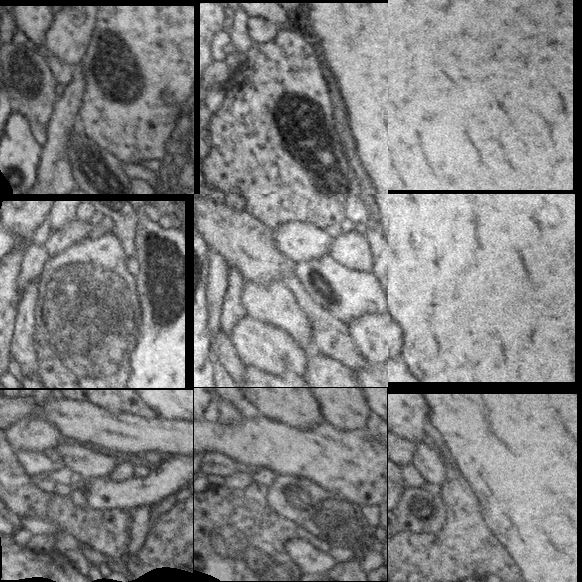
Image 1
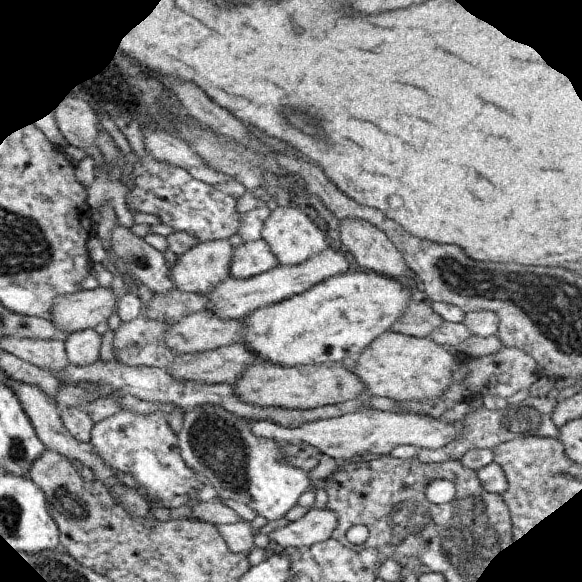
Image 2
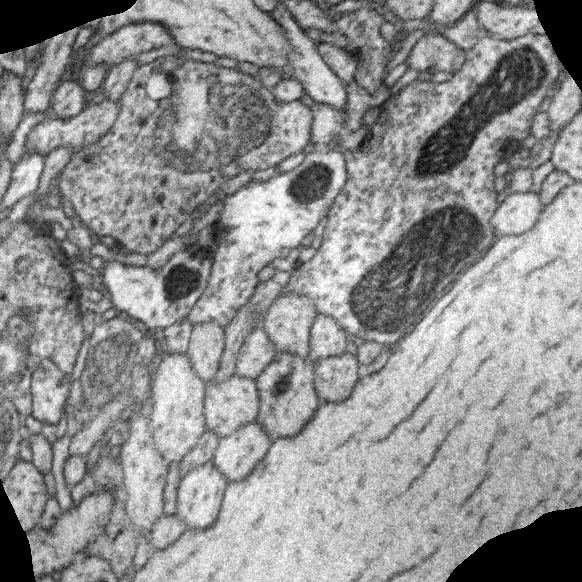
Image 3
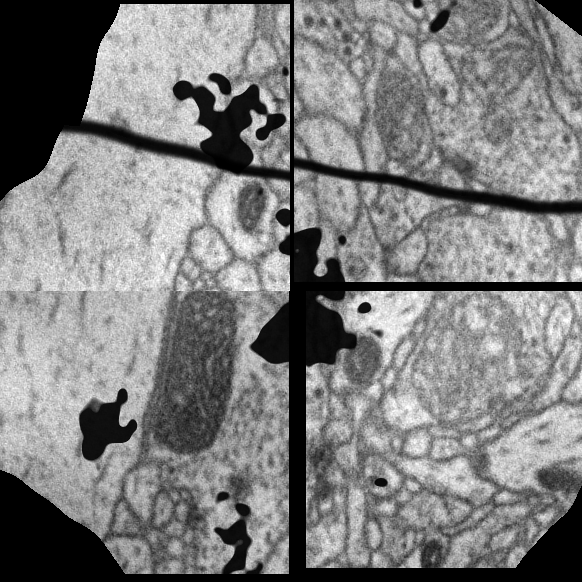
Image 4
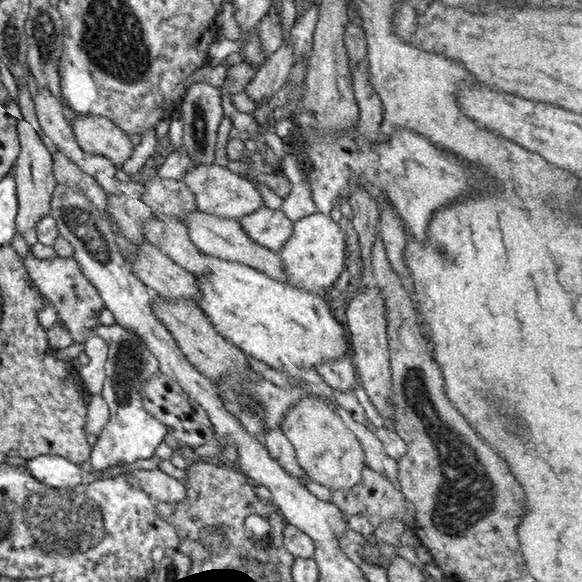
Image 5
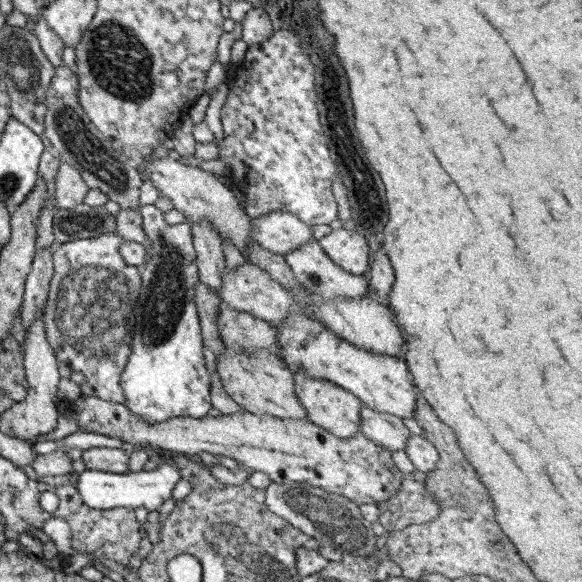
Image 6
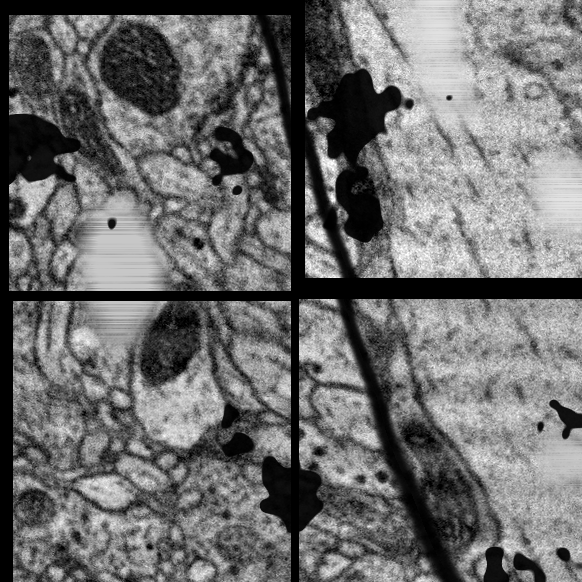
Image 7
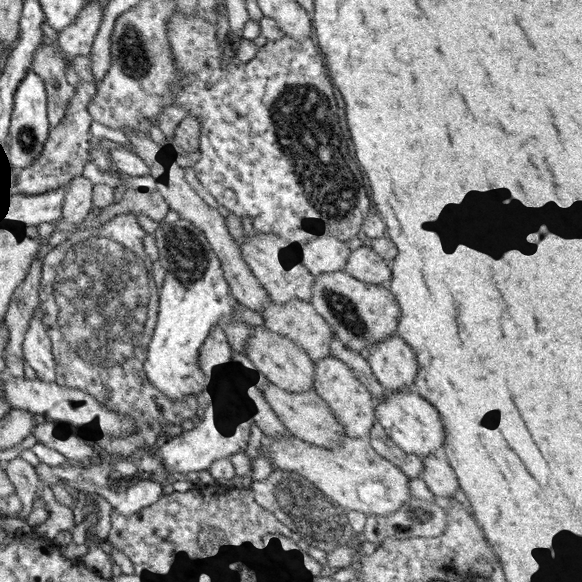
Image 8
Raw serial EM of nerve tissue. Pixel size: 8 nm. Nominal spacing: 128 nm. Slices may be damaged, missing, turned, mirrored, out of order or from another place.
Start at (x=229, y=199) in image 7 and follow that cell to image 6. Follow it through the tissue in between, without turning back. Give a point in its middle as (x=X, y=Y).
(x=209, y=259)

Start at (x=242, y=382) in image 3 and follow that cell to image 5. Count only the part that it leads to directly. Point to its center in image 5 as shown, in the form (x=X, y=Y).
(x=325, y=446)

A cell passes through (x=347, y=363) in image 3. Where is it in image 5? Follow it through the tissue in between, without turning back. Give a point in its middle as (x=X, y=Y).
(x=312, y=259)

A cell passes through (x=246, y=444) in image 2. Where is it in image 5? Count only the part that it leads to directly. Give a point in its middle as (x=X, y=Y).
(x=130, y=434)

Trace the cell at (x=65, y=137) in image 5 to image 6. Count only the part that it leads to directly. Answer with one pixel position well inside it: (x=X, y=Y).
(x=70, y=189)

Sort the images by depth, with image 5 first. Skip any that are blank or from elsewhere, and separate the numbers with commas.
5, 2, 7, 6, 1, 8, 4, 3

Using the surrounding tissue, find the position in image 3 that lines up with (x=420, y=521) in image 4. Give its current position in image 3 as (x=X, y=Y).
(x=339, y=20)

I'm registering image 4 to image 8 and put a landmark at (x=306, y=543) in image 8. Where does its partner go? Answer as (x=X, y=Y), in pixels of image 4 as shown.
(x=419, y=73)

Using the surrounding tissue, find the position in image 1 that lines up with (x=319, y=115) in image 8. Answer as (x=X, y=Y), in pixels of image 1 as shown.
(x=314, y=116)

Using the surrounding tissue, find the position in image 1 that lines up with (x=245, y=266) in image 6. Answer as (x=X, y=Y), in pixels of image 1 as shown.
(x=244, y=264)

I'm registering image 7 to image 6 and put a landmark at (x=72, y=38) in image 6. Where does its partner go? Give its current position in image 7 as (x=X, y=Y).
(x=89, y=50)

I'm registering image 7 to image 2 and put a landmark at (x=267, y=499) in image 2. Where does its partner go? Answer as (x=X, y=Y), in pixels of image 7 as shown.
(x=149, y=428)

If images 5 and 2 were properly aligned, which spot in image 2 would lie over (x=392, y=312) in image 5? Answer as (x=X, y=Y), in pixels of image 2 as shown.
(x=386, y=233)

